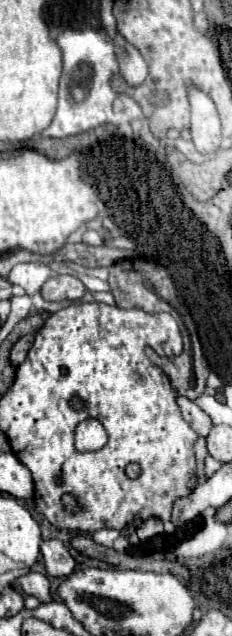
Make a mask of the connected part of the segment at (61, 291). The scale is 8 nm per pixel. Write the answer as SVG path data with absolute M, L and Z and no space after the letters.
M54 275L40 289L40 295L46 301L78 301L84 293L84 283L74 275Z

